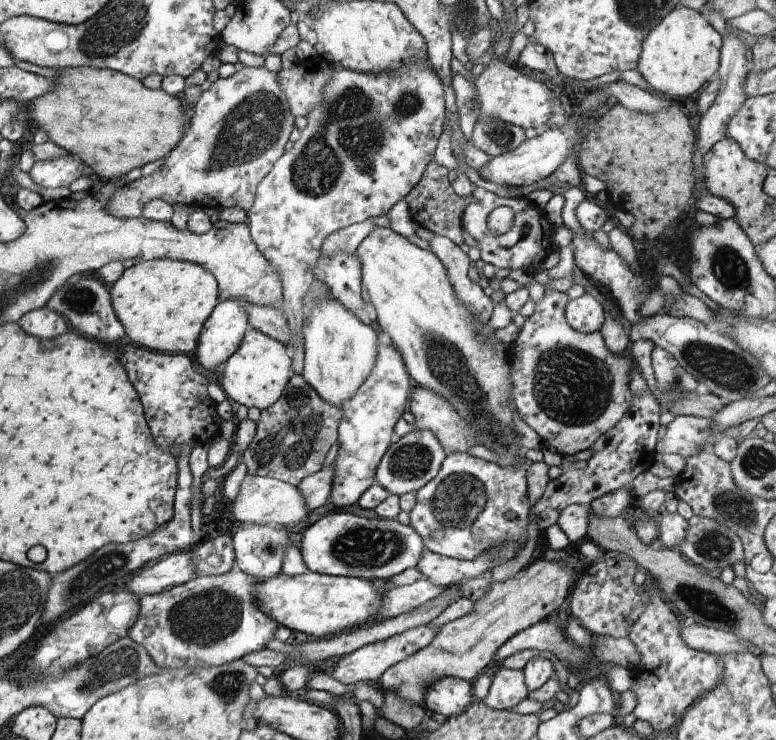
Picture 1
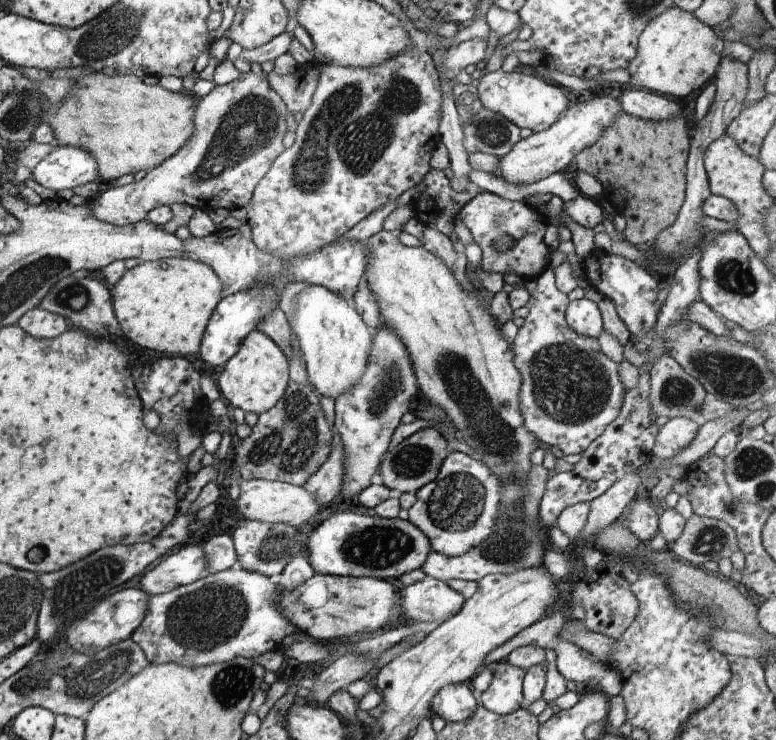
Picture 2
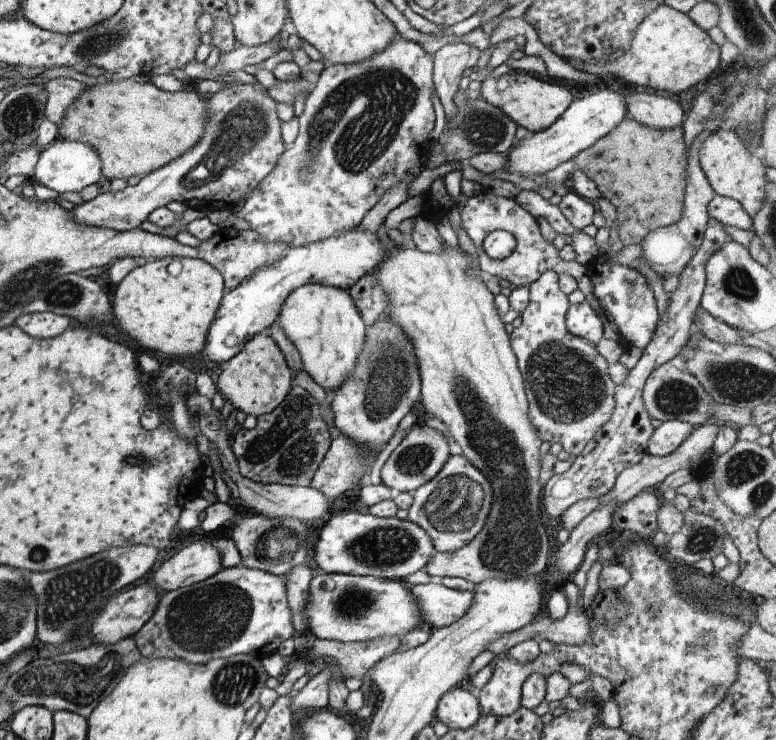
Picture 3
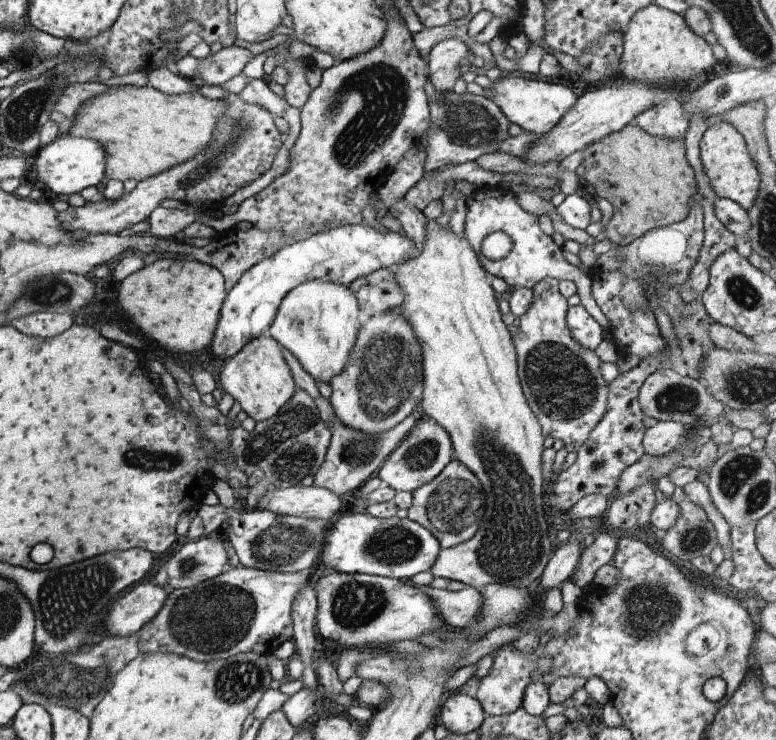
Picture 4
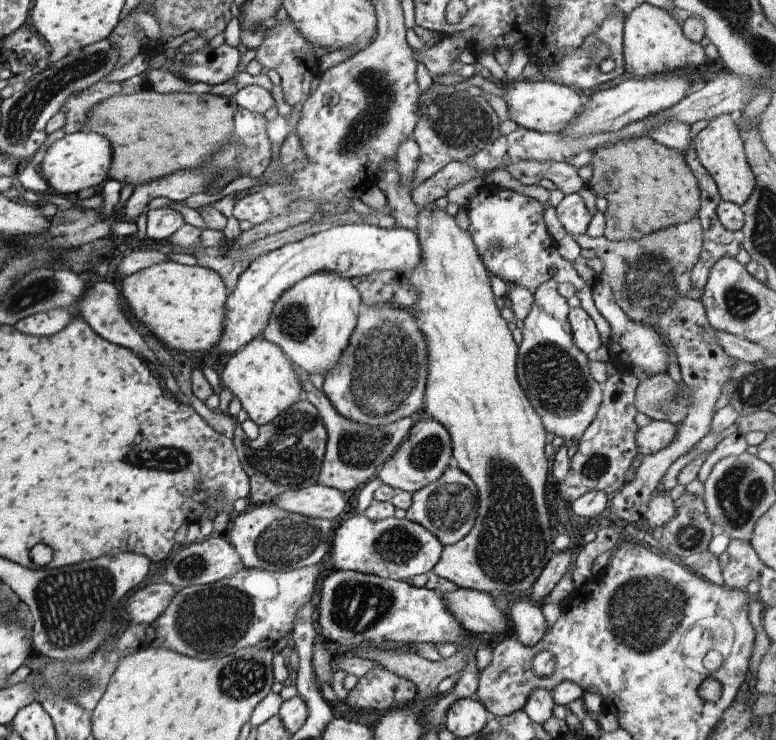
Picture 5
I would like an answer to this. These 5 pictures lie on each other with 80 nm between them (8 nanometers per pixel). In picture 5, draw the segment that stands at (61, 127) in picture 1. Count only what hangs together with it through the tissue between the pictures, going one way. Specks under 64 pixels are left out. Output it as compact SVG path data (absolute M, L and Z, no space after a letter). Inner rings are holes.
M149 87L132 94L117 94L102 99L86 113L80 131L99 134L110 143L112 158L107 178L118 180L122 184L132 184L136 188L178 171L201 168L218 149L223 149L223 146L231 141L234 115L238 107L234 95L225 97L210 93L162 94Z

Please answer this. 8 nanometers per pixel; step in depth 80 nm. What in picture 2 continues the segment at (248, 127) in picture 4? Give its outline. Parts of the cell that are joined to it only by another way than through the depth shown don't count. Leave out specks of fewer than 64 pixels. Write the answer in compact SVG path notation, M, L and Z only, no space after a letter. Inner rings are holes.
M252 71L242 73L239 79L215 87L197 99L193 114L193 133L187 143L169 156L162 164L147 171L140 181L113 187L88 202L96 219L125 225L144 221L146 215L156 206L170 206L175 202L189 204L195 209L209 211L213 207L234 209L250 204L256 185L268 174L273 162L284 152L284 134L286 134L287 106L281 96L270 86L268 74L255 74Z

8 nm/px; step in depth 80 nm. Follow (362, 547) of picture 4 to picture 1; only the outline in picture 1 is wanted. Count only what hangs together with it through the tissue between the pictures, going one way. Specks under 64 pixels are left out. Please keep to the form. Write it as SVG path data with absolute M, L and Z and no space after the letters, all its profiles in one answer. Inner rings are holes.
M340 511L306 526L297 537L305 567L312 573L360 577L388 584L394 574L414 568L423 550L421 536L410 526L392 519L370 519Z

